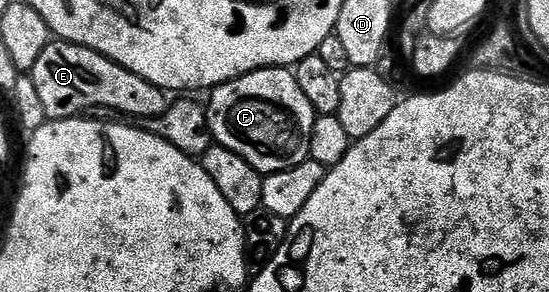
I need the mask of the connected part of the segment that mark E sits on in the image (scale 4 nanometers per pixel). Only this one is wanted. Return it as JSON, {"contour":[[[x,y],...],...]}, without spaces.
{"contour":[[[51,41],[40,53],[36,65],[29,71],[29,77],[36,85],[36,93],[44,105],[44,113],[47,120],[73,119],[81,116],[93,106],[106,106],[117,112],[119,116],[134,115],[135,120],[147,119],[148,117],[160,117],[168,106],[167,92],[161,87],[152,85],[152,81],[144,81],[136,73],[124,69],[119,63],[113,63],[108,57],[104,57],[99,51],[93,51],[87,47],[81,47],[75,43]]]}

